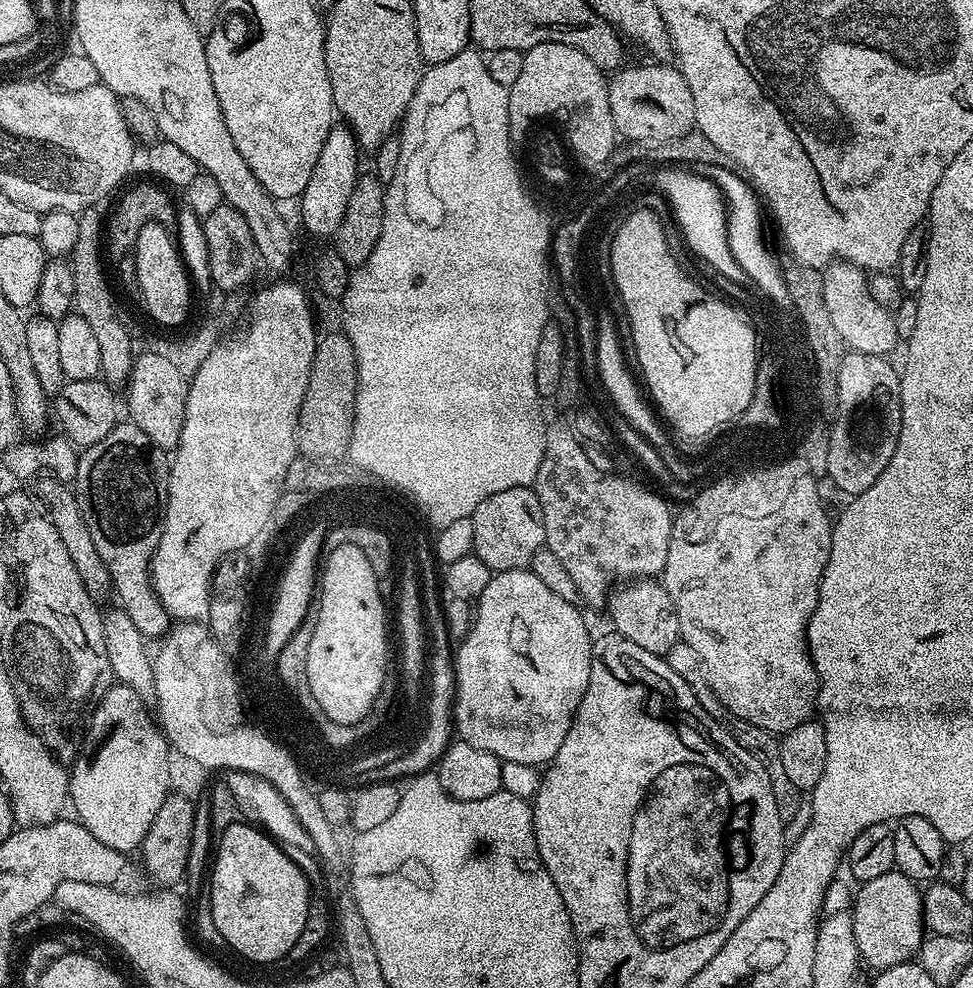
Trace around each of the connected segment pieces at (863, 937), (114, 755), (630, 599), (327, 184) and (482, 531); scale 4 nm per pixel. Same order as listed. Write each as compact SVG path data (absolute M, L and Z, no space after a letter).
M893 870L863 881L855 889L850 913L859 959L876 972L909 963L919 953L920 944L926 939L921 889L917 881L902 871Z
M113 683L104 697L101 698L92 719L86 725L80 753L70 765L68 796L70 804L76 807L75 819L84 825L98 842L106 842L114 850L131 854L143 845L146 834L154 822L154 814L170 794L170 745L164 739L149 705L129 684Z
M641 578L623 583L610 595L606 604L607 611L615 626L615 633L641 646L655 656L665 657L671 646L679 640L677 611L674 610L673 600L665 590L663 583L652 578Z
M333 126L326 134L326 142L322 142L318 162L314 162L314 171L310 173L310 182L298 198L300 216L304 219L304 228L310 235L335 237L338 226L342 222L342 214L346 214L350 194L362 175L360 156L362 157L362 149L351 128Z
M531 487L511 488L501 490L498 494L490 494L471 514L470 525L472 524L472 548L471 551L491 572L509 572L515 568L527 569L532 563L534 554L539 548L545 547L544 523L542 522L542 506L538 502L535 491Z

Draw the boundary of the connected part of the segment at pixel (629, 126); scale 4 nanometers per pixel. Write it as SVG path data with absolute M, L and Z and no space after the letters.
M647 62L637 68L624 66L609 79L610 114L617 133L625 141L653 144L666 142L696 128L694 98L690 98L692 85L679 67L668 62Z

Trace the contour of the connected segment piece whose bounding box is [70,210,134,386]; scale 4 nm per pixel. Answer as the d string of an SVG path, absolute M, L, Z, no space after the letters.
M85 210L79 213L79 217L78 242L74 242L74 250L70 254L74 274L74 312L75 315L86 318L90 331L98 341L98 350L102 354L100 376L112 386L123 385L131 374L134 351L132 352L132 336L116 313L116 300L112 297L112 288L108 285L107 274L104 273L102 216L100 220L96 210Z

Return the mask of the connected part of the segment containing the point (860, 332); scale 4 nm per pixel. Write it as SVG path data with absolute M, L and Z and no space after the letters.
M833 261L823 271L823 297L834 331L851 351L888 356L899 345L893 311L874 301L871 283L864 268L852 263Z

